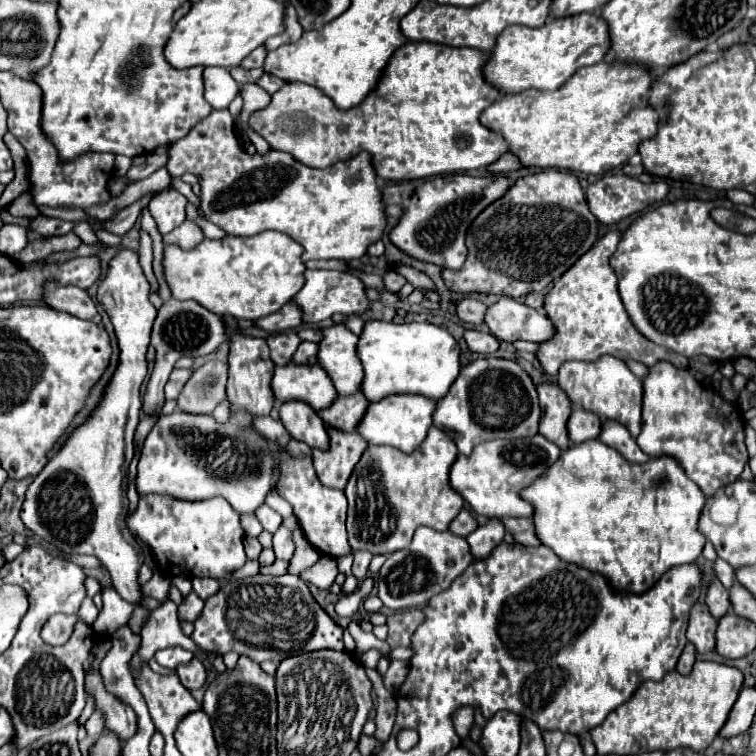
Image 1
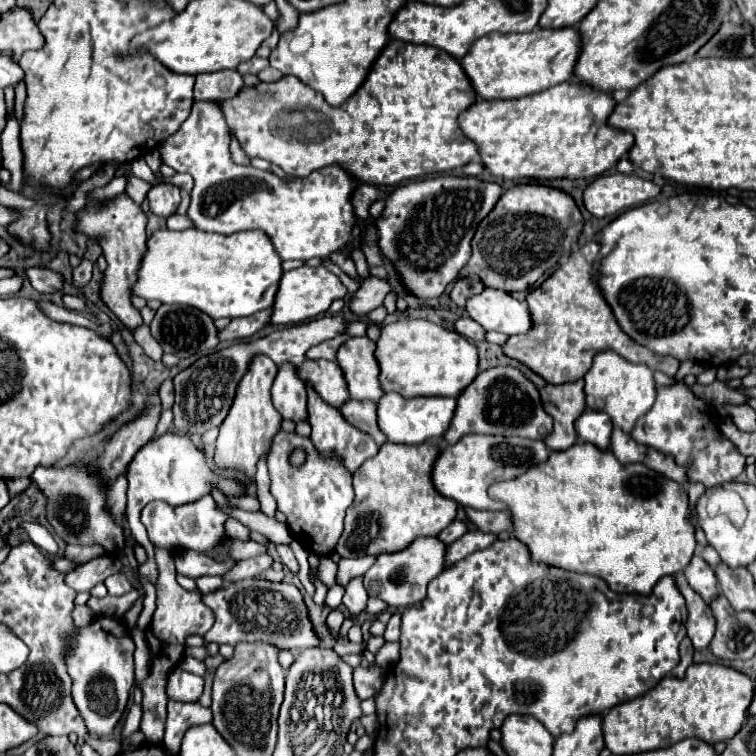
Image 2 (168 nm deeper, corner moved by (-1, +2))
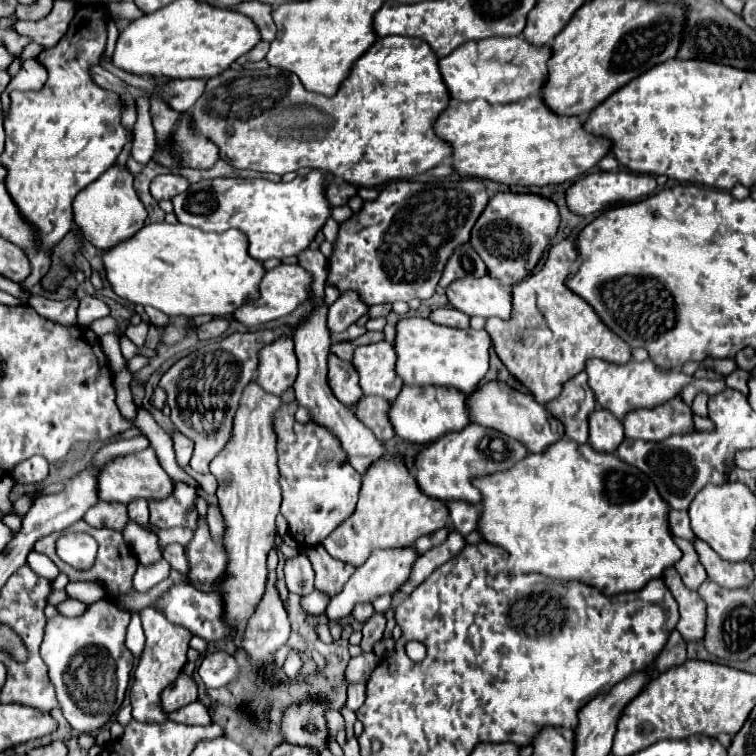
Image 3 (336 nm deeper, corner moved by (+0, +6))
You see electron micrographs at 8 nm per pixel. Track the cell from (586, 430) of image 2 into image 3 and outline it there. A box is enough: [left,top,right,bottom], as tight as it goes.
[589,408,623,452]

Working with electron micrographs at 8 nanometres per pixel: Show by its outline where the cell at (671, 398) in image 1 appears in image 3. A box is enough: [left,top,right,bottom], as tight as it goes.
[623,396,693,442]

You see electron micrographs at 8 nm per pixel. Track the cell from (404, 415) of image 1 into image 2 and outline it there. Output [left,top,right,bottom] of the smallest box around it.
[378,392,456,444]

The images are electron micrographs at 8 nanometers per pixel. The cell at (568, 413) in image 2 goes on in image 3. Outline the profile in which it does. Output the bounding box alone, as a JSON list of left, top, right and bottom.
[547,372,595,444]

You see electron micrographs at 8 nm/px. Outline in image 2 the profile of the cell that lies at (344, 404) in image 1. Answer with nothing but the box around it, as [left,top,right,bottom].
[340,400,386,446]

